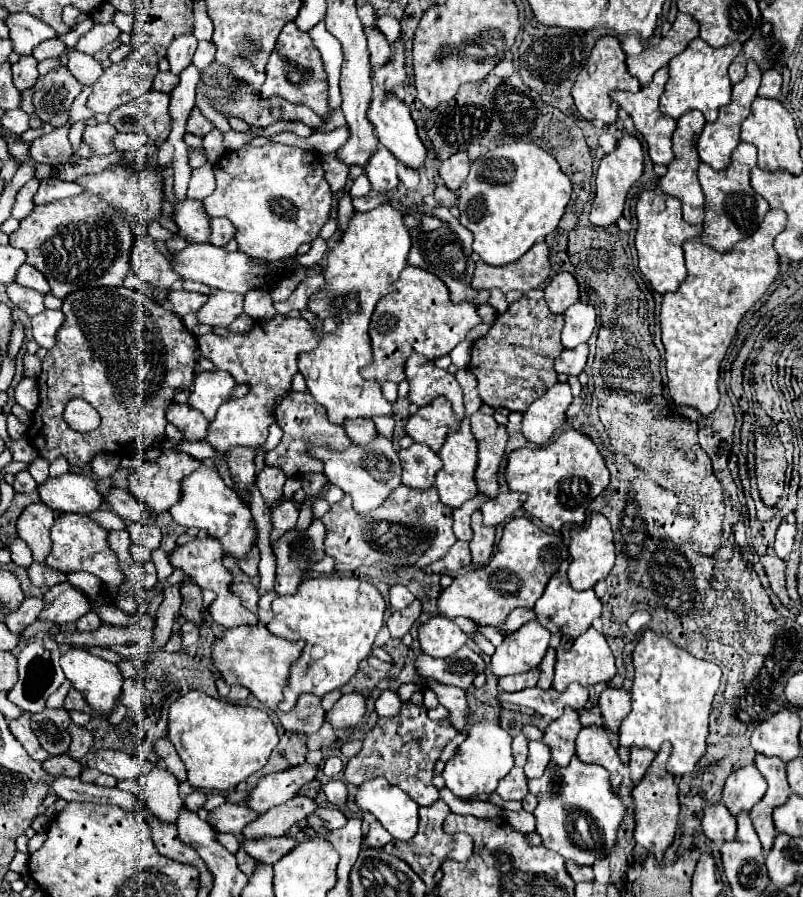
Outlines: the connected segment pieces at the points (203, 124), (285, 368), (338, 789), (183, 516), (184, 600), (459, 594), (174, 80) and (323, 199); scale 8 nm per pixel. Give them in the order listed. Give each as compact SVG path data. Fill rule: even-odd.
M193 109L193 111L191 111L191 117L187 119L187 125L185 125L185 131L187 131L187 133L205 137L205 135L207 135L209 131L213 131L213 129L215 129L215 125L213 125L207 117L203 117L199 109Z
M275 313L271 319L257 321L245 335L229 331L227 335L207 333L197 337L201 355L207 357L215 369L225 369L235 377L235 381L249 385L249 393L245 397L233 397L217 409L217 415L207 429L207 443L211 443L219 453L225 453L235 445L257 449L269 435L277 403L291 391L291 381L297 373L297 355L301 351L315 349L317 343L319 337L311 331L311 325L305 319L293 319L281 313Z
M331 781L323 787L323 793L331 805L343 805L347 799L347 787L341 781Z
M201 465L195 473L191 473L191 477L183 479L183 499L179 499L177 505L173 505L169 509L169 513L175 523L179 523L183 527L205 529L209 533L209 537L219 539L225 555L231 555L233 559L243 559L245 553L249 553L249 549L253 547L255 523L253 523L251 511L237 497L237 493L233 493L223 483L223 479L219 477L219 473L213 467Z
M187 577L181 585L179 585L179 591L181 591L181 615L187 619L187 621L191 621L191 623L195 623L195 625L199 625L199 615L201 615L201 609L203 609L203 605L201 605L201 589L191 581L191 577Z
M515 517L503 527L503 537L497 543L497 553L491 561L469 573L461 573L453 583L443 589L439 597L441 615L469 617L477 625L497 627L513 609L533 609L535 601L543 595L543 589L559 565L569 557L569 551L559 535L551 535L533 525L527 517Z
M157 73L155 75L155 81L153 81L153 89L155 91L163 91L163 93L171 93L175 87L179 85L179 77L173 75L173 73Z
M281 143L227 151L215 165L215 181L215 191L203 199L205 211L209 217L225 217L235 225L239 251L249 257L287 259L301 243L311 243L329 219L329 183L311 151Z

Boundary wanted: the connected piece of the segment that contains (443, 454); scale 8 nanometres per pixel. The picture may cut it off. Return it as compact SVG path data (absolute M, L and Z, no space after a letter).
M467 417L461 421L459 431L447 435L443 449L437 455L443 461L443 467L439 469L439 473L435 473L435 485L437 485L437 491L439 491L441 503L451 507L451 509L457 509L457 507L461 507L461 503L465 503L465 501L469 501L477 495L477 485L475 485L475 479L473 479L475 469L477 469L477 443L475 443L475 437L471 433Z

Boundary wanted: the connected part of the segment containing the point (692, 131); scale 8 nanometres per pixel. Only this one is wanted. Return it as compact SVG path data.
M687 111L687 113L683 113L683 117L677 119L677 127L675 127L675 133L673 133L673 155L675 155L675 159L671 161L671 165L667 165L667 173L663 177L659 177L659 181L657 181L657 185L663 193L673 195L681 201L683 219L691 225L703 223L705 197L703 197L701 185L697 181L697 165L699 165L701 159L699 159L697 149L695 149L697 137L703 131L703 127L705 127L705 117L703 117L701 111Z

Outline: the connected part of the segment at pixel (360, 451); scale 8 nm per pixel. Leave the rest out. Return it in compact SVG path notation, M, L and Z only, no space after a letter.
M377 435L371 445L359 447L349 445L345 451L333 451L329 447L307 447L307 455L315 455L319 461L323 461L323 475L329 479L329 483L341 487L347 495L353 499L353 509L357 513L365 513L371 509L377 509L391 489L401 483L401 461L399 453L395 451L391 439Z

